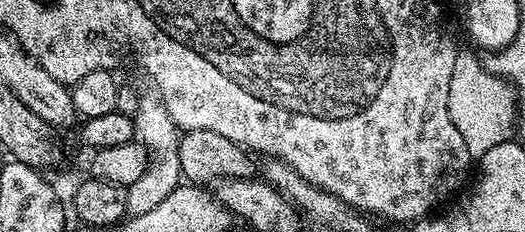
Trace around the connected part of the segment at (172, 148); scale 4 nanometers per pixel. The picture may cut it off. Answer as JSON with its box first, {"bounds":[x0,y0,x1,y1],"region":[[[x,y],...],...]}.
{"bounds":[126,95,180,216],"region":[[[143,95],[138,101],[138,109],[132,117],[134,122],[134,140],[143,144],[147,151],[146,172],[126,188],[126,210],[130,216],[145,214],[155,209],[164,198],[168,197],[180,184],[180,150],[178,142],[180,130],[172,122],[168,110],[163,106],[157,95]]]}

